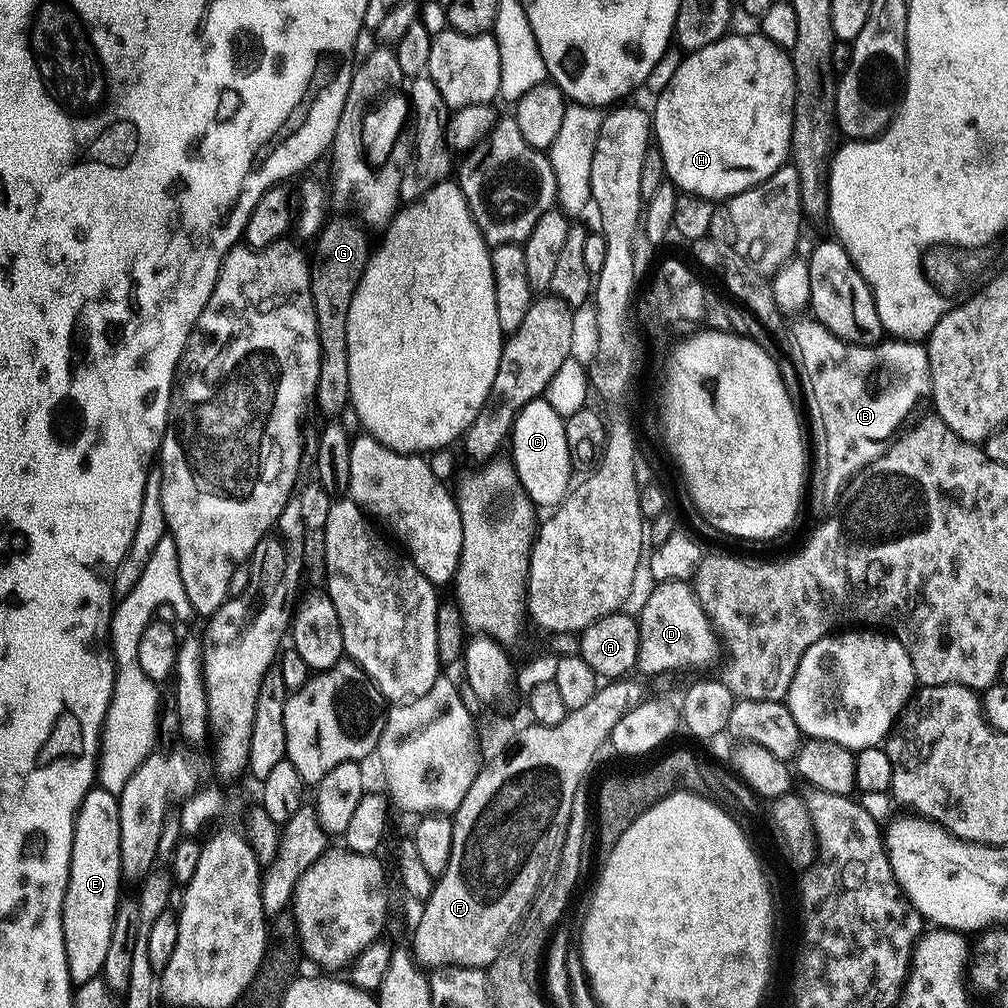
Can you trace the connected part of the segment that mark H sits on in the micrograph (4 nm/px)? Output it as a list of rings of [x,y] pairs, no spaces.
[[[729,34],[710,46],[702,46],[697,52],[687,53],[683,58],[685,60],[673,70],[668,85],[660,92],[660,97],[656,100],[656,112],[651,113],[654,144],[661,152],[665,177],[675,184],[681,193],[700,196],[703,200],[723,202],[734,194],[742,194],[742,190],[750,190],[756,184],[761,184],[766,178],[770,178],[770,174],[774,174],[774,170],[778,170],[789,159],[792,150],[792,115],[796,97],[792,58],[785,49],[759,34],[753,34],[753,36]]]

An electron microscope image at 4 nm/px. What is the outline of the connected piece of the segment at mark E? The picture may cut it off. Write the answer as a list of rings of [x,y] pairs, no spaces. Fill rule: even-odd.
[[[94,786],[82,798],[76,811],[72,835],[72,853],[68,885],[62,902],[62,934],[66,946],[66,966],[73,985],[97,979],[103,973],[110,947],[110,930],[114,930],[114,914],[122,899],[120,893],[120,843],[122,822],[120,801],[110,790]]]

